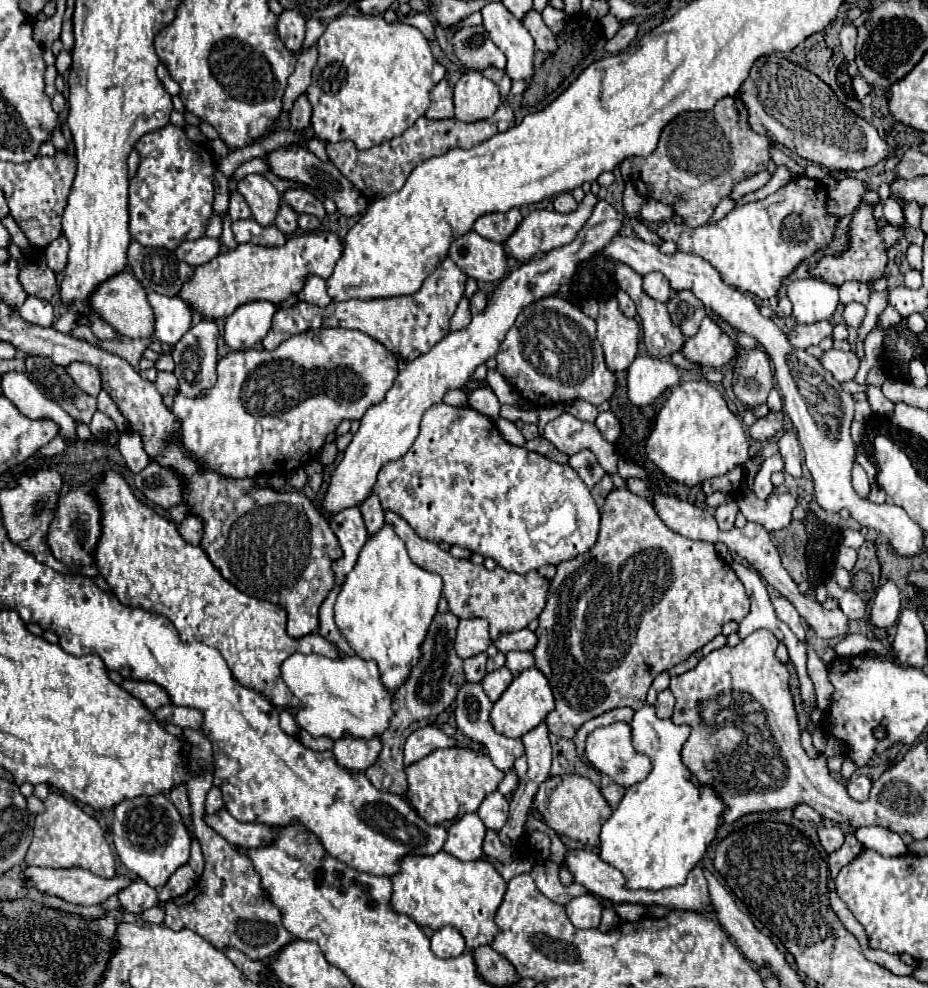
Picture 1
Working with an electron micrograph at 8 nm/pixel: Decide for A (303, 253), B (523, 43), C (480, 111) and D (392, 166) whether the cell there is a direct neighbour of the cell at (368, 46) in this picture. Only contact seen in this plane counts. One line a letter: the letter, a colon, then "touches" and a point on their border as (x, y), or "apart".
A: apart
B: apart
C: apart
D: touches (379, 143)

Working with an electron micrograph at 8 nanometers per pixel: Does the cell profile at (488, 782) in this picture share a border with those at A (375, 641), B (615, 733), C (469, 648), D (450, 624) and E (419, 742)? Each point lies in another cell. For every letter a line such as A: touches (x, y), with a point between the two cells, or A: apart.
A: apart
B: apart
C: apart
D: touches (407, 782)
E: touches (432, 751)

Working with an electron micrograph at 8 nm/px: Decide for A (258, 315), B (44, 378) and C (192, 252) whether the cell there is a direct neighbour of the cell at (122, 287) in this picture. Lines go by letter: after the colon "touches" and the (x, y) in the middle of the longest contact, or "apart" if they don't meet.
A: apart
B: apart
C: apart

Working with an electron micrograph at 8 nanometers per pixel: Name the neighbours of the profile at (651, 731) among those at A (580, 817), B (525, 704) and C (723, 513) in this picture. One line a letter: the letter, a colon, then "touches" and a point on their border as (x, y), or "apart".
A: touches (600, 828)
B: apart
C: apart

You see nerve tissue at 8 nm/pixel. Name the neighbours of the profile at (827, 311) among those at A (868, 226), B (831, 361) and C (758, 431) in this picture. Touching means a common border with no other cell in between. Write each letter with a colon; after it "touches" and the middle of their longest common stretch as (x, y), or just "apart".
A: touches (825, 281)
B: apart
C: apart

